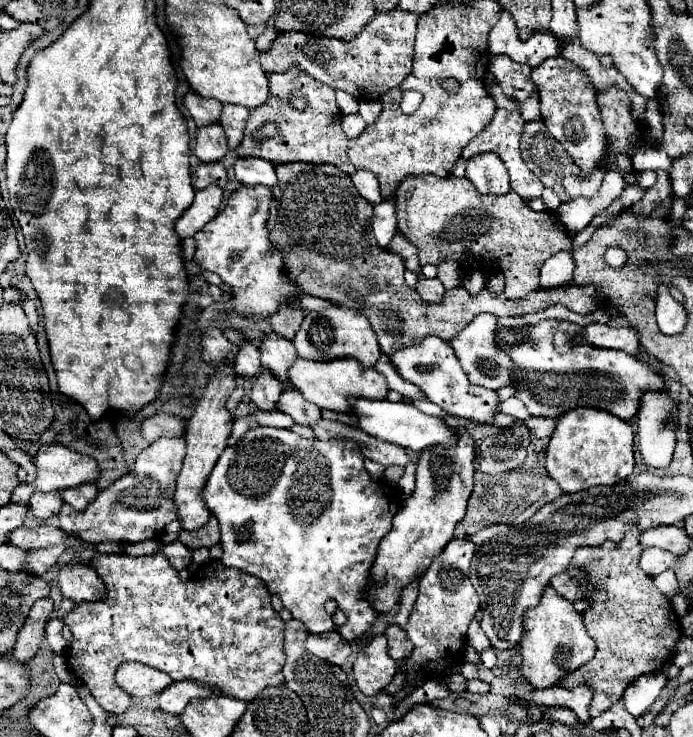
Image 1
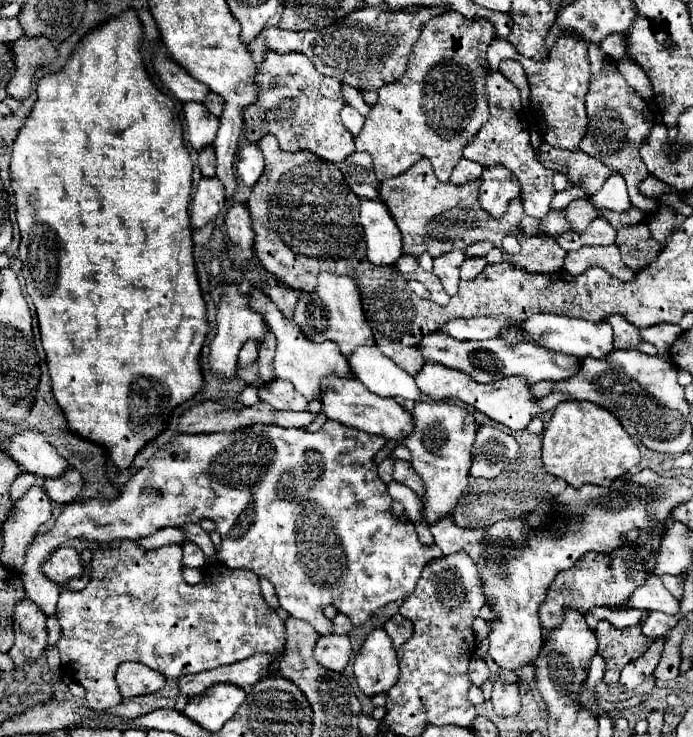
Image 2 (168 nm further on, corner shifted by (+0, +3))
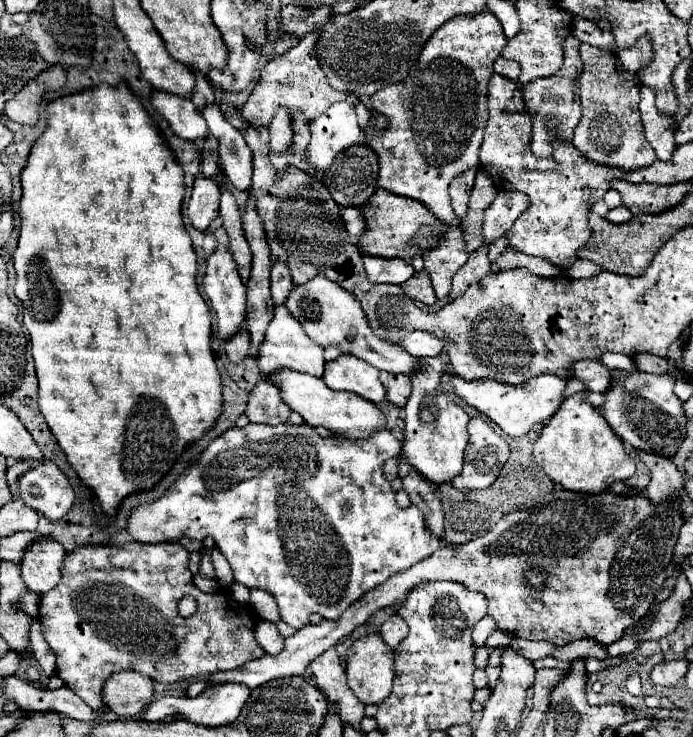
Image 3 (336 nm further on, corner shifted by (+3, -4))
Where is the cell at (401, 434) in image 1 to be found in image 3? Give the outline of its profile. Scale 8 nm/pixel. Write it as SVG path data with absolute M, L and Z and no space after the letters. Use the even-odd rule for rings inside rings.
M283 371L281 375L277 375L275 381L281 389L283 401L293 411L297 411L311 427L321 425L329 429L333 435L341 435L347 439L369 439L379 429L385 429L383 411L375 403L361 399L361 395L355 395L351 391L331 391L321 379L297 371Z

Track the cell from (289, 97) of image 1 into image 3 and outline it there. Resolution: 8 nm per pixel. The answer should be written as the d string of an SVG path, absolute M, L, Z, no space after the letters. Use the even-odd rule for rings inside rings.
M315 31L313 35L305 35L293 49L289 49L287 53L283 53L283 55L279 55L279 57L273 57L273 59L261 69L261 77L259 77L255 89L251 91L247 103L245 103L243 109L241 109L241 117L243 117L251 127L255 127L255 129L267 127L267 125L271 123L273 115L275 115L275 109L279 109L279 107L287 107L291 115L293 115L295 111L301 111L309 121L313 121L313 119L317 119L327 107L331 107L331 105L337 103L337 101L347 101L347 103L351 103L351 105L357 105L357 101L359 101L357 97L347 95L347 93L339 93L339 91L335 91L335 89L327 83L327 79L325 79L325 75L323 75L323 71L321 71L321 67L319 67L319 63L317 63L317 57L315 57L315 53L313 53L315 41L317 41L319 33L321 33L321 31Z

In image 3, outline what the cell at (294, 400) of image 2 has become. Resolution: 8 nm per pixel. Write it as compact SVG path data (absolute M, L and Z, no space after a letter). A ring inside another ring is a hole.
M259 381L249 393L245 415L251 423L281 425L289 421L291 409L281 399L281 391L277 387L273 387L269 381Z

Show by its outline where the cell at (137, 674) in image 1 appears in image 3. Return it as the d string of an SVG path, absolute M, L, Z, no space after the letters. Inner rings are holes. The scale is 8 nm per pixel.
M133 671L111 675L103 687L103 699L117 715L137 715L153 699L153 681Z

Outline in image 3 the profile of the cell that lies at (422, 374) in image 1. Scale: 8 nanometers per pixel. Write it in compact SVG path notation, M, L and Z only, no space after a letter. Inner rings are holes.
M451 375L449 387L451 393L461 397L467 405L475 407L479 413L489 417L497 427L501 427L509 437L523 437L527 435L537 423L545 423L563 403L563 389L565 389L565 379L557 375L539 375L535 379L525 381L523 385L509 385L509 383L499 383L495 379L475 379L475 381L465 381L459 375Z

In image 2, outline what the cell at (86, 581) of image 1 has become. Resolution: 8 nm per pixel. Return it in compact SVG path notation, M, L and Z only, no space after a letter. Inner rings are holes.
M60 546L52 552L52 558L42 564L42 572L56 584L66 584L70 578L82 574L82 562L74 548Z

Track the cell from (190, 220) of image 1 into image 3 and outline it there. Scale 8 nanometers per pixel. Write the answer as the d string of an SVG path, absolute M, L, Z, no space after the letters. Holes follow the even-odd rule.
M207 177L195 179L187 215L193 227L199 231L205 231L207 225L219 215L219 187L215 179L207 179Z

